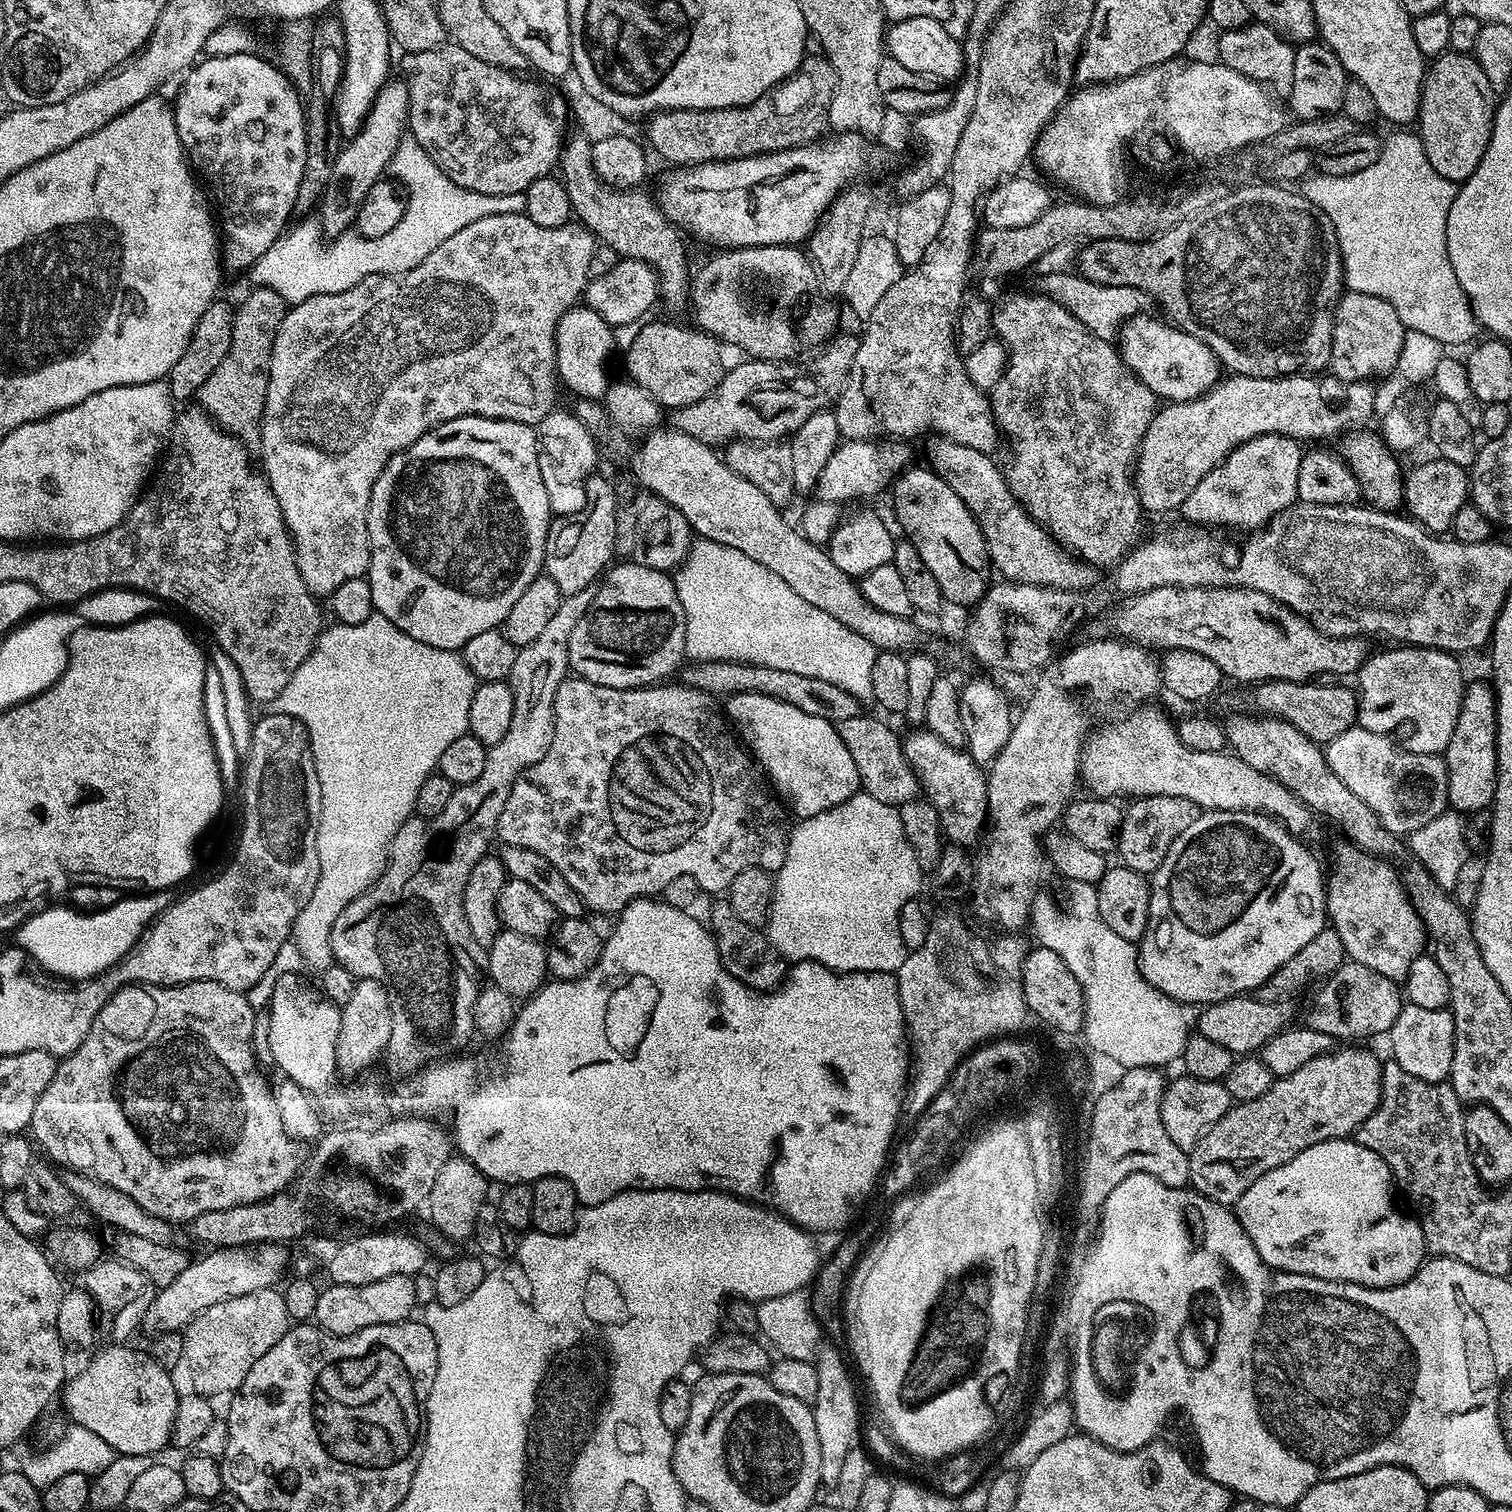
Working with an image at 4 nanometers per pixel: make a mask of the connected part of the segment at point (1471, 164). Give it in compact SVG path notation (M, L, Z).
M1449 50L1441 56L1435 57L1427 65L1420 95L1418 135L1426 150L1426 158L1430 158L1430 166L1434 166L1434 170L1438 170L1438 174L1442 174L1442 178L1463 182L1470 178L1470 174L1474 174L1474 170L1478 170L1478 162L1482 162L1482 154L1486 154L1486 146L1490 142L1495 117L1496 104L1490 86L1490 78L1486 78L1475 55Z

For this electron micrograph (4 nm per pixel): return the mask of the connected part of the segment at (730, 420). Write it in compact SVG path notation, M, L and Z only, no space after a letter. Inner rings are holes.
M837 334L827 341L826 346L819 349L820 356L811 357L812 364L799 368L796 362L779 360L745 359L745 364L736 364L727 369L721 376L718 386L706 398L694 402L690 406L682 406L671 413L671 427L678 432L690 434L690 438L701 440L711 446L727 446L733 440L751 440L753 442L780 442L791 437L793 432L810 418L810 414L831 409L842 394L846 378L850 374L850 366L854 362L854 354L858 354L860 336L843 336Z

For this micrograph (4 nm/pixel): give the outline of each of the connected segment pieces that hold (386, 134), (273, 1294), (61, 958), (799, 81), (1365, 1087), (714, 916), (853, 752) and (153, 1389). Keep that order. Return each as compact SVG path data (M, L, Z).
M389 78L382 90L378 90L358 134L341 147L318 201L318 228L325 237L335 238L353 227L358 218L358 206L362 206L362 198L366 198L370 186L374 186L374 182L381 180L387 173L384 171L387 170L392 155L401 151L402 141L406 136L409 102L407 83L403 79Z
M275 1287L254 1290L254 1294L242 1294L238 1298L226 1298L226 1302L202 1310L202 1314L194 1317L182 1332L183 1363L192 1371L191 1387L209 1398L235 1394L242 1382L246 1382L250 1366L254 1366L274 1342L281 1340L289 1327L283 1291Z
M170 890L135 896L138 897L125 897L108 909L89 912L70 906L45 907L18 927L15 941L27 957L33 957L48 972L80 982L91 979L127 956L156 917L176 898Z
M805 55L793 76L788 76L776 87L753 104L744 104L740 108L669 108L653 112L647 117L648 140L651 151L669 160L672 166L687 166L714 162L715 160L733 160L757 156L763 152L777 152L787 148L797 148L800 144L819 141L825 135L828 122L828 107L834 94L836 71L824 56Z
M1340 1046L1324 1052L1318 1058L1310 1058L1306 1066L1273 1079L1270 1090L1262 1098L1250 1102L1233 1103L1226 1115L1209 1130L1188 1153L1190 1178L1188 1184L1206 1198L1225 1206L1234 1206L1266 1170L1274 1170L1302 1150L1327 1140L1343 1140L1351 1137L1357 1128L1370 1118L1380 1101L1380 1069L1382 1060L1364 1046Z
M720 898L713 903L710 919L710 931L716 940L722 966L730 974L734 974L738 982L755 992L770 992L784 983L790 968L789 961L781 957L761 929L746 926L746 922L742 922L742 918L734 914L734 906L730 906L727 899Z
M861 712L837 725L839 736L858 769L861 789L878 802L899 808L919 797L917 776L906 762L901 737L884 722Z
M112 1346L100 1352L76 1377L69 1379L62 1389L62 1401L68 1411L69 1421L98 1434L117 1454L155 1457L164 1447L169 1447L176 1413L178 1391L172 1381L173 1373L153 1360L147 1351L135 1352L128 1346Z

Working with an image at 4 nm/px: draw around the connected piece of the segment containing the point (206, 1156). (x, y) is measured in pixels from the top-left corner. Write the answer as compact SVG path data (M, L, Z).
M199 980L198 982L190 982L189 984L173 984L171 986L162 984L124 985L123 988L118 989L117 992L110 997L106 1002L106 1006L102 1006L98 1018L94 1018L94 1026L90 1026L90 1034L86 1034L82 1046L78 1046L78 1050L74 1050L69 1056L63 1057L63 1059L57 1063L56 1073L50 1082L50 1086L46 1086L46 1090L42 1090L42 1098L38 1098L38 1106L34 1106L34 1118L30 1125L30 1132L34 1137L35 1143L39 1145L41 1149L44 1147L50 1156L48 1158L57 1165L59 1165L58 1163L65 1164L65 1169L71 1170L73 1173L83 1173L85 1176L92 1176L108 1187L117 1188L123 1192L123 1194L126 1194L127 1197L132 1198L142 1210L148 1211L151 1215L156 1215L158 1218L170 1220L176 1226L183 1225L190 1220L197 1220L198 1217L202 1214L206 1214L210 1210L230 1210L230 1206L258 1203L260 1200L266 1200L274 1194L285 1191L285 1189L295 1181L296 1177L300 1175L306 1163L306 1152L300 1149L303 1148L301 1141L295 1140L282 1126L282 1117L278 1115L278 1106L274 1102L273 1085L271 1083L268 1085L267 1078L263 1076L265 1073L256 1062L255 1052L251 1044L251 1035L254 1034L254 1018L257 1015L257 1009L252 1008L245 993L230 990L218 982Z

